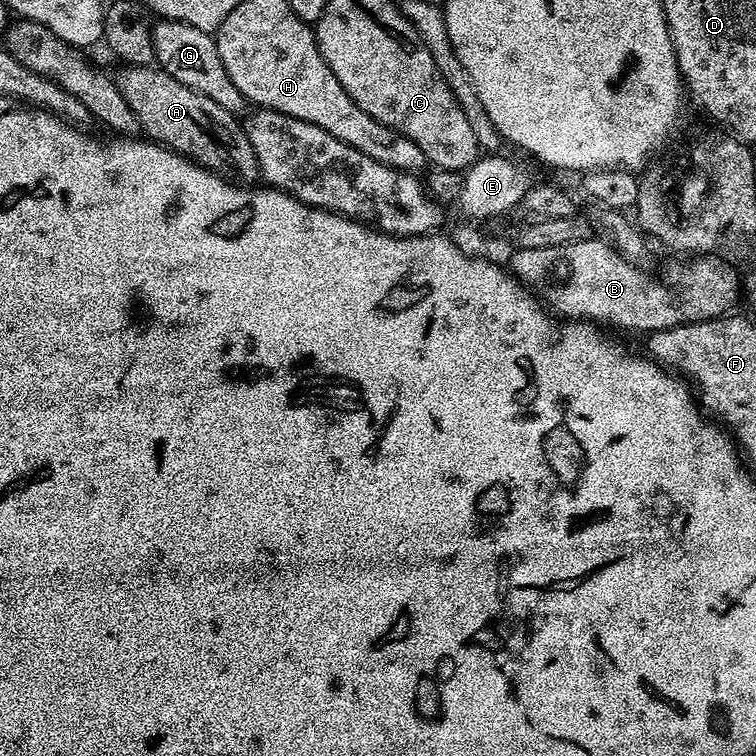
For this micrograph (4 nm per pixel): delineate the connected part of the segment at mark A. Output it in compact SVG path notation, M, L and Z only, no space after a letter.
M138 64L121 69L114 76L118 90L134 110L141 129L149 137L155 138L165 148L181 152L195 164L219 172L225 178L252 182L255 181L252 179L261 175L254 146L250 146L250 138L246 138L241 121L233 113L218 106L214 98L206 98L206 94L190 90L190 86L178 82L178 78L159 66Z

